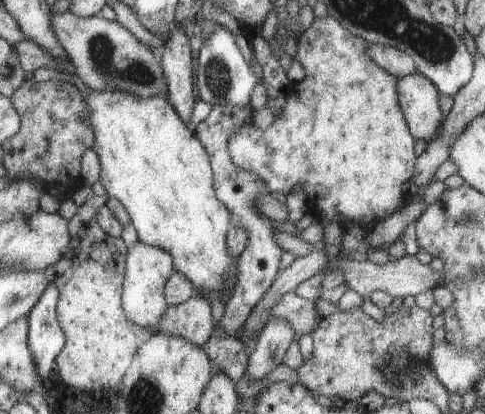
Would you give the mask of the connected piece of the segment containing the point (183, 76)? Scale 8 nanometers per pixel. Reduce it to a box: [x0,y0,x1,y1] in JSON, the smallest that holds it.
[160,26,196,124]

